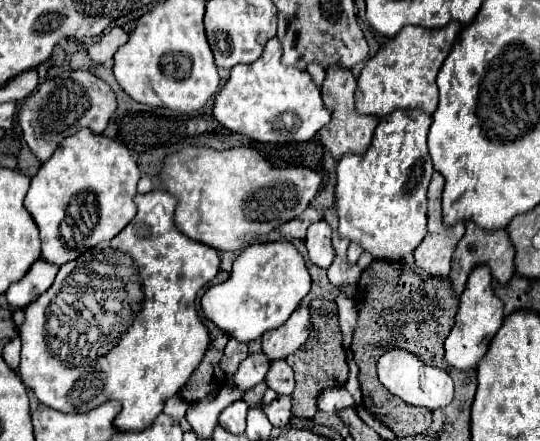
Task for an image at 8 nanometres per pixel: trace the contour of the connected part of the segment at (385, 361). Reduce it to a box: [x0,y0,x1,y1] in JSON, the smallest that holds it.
[377,350,453,410]

